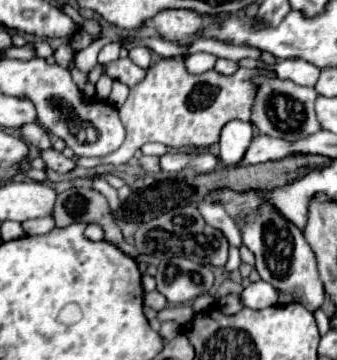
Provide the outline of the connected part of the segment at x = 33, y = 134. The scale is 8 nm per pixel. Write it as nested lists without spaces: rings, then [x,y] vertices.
[[[31,122],[31,124],[23,124],[23,128],[19,128],[21,130],[21,138],[27,142],[27,144],[31,144],[31,146],[37,146],[37,148],[51,148],[51,142],[49,142],[49,134],[47,134],[47,130],[41,126],[41,124],[37,124],[37,122]]]

